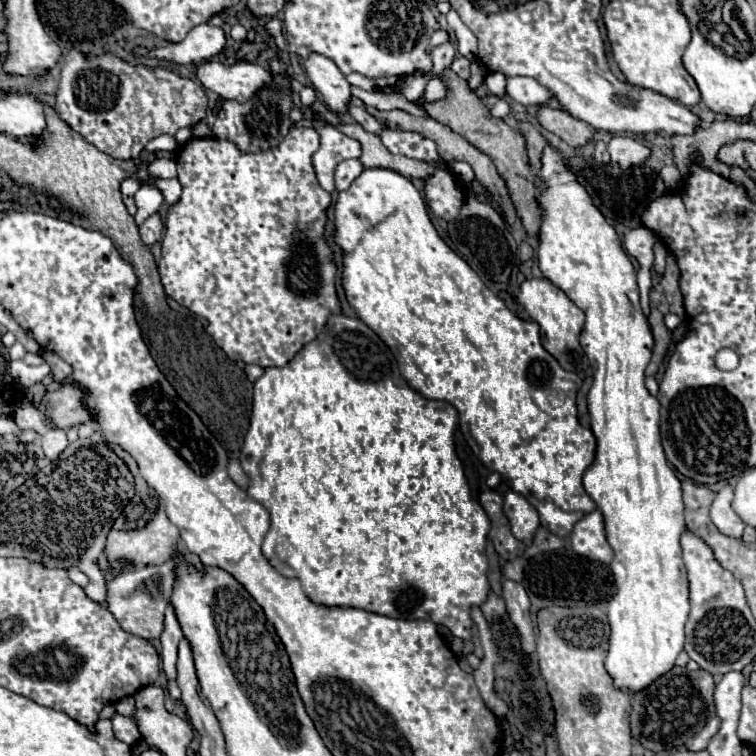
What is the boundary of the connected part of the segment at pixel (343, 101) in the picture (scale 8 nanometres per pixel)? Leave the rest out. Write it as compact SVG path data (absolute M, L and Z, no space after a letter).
M310 53L304 61L304 69L318 93L322 93L326 105L332 111L346 113L346 105L350 103L350 83L338 69L338 65L320 55L320 53Z

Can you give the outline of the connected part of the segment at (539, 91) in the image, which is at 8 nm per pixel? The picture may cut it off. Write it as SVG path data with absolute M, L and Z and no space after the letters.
M510 77L506 85L506 93L520 105L530 107L530 105L546 105L552 99L552 93L546 91L536 79L530 77Z

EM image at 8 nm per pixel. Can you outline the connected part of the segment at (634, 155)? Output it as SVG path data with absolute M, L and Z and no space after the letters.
M622 135L612 137L612 141L608 143L608 153L612 161L618 163L618 167L622 169L638 167L650 157L650 149L644 143L640 143L634 137L622 137Z

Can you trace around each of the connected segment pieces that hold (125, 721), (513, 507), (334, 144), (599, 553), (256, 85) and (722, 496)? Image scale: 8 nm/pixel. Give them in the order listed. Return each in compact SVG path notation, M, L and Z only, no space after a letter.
M114 715L112 717L112 729L114 729L114 737L122 743L128 743L128 745L134 745L138 739L140 739L140 733L138 733L138 727L136 723L130 719L130 717L124 717L124 715Z
M508 491L504 497L504 513L512 525L512 533L516 535L516 539L530 545L534 531L540 525L538 511L530 505L530 501L516 491Z
M318 115L304 117L298 123L292 123L292 127L314 127L320 135L320 147L312 155L312 167L316 171L316 177L320 185L326 191L334 191L334 169L344 159L354 159L362 155L362 147L356 139L350 139L342 131L338 131L332 123L326 123Z
M598 509L590 511L574 525L574 529L570 531L570 543L578 555L586 555L588 559L600 563L610 563L614 557L614 551L606 541L604 519Z
M204 61L198 65L198 79L206 89L218 93L222 99L244 103L262 87L268 87L270 79L274 77L268 69L256 63L222 65L214 61Z
M726 485L722 491L718 491L712 509L710 509L710 519L722 531L726 537L740 537L744 531L744 521L734 513L732 509L732 487Z

